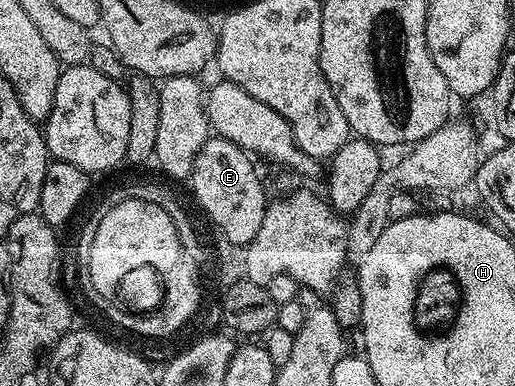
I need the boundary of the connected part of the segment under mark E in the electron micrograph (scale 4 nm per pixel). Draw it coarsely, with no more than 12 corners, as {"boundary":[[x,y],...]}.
{"boundary":[[211,135],[189,186],[210,224],[242,247],[269,204],[241,146]]}

